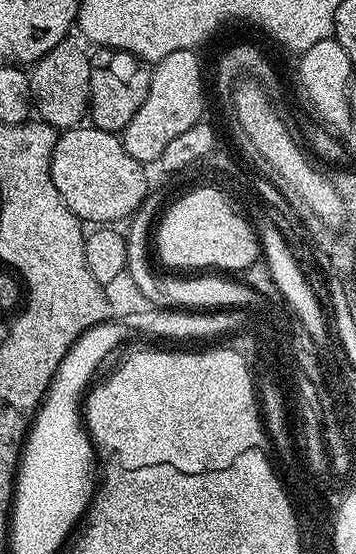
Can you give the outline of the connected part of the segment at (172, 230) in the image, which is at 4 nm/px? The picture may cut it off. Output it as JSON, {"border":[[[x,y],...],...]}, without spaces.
{"border":[[[196,187],[162,212],[157,223],[159,255],[164,268],[220,267],[223,273],[243,273],[261,255],[260,240],[252,224],[242,217],[232,200],[216,187]]]}

